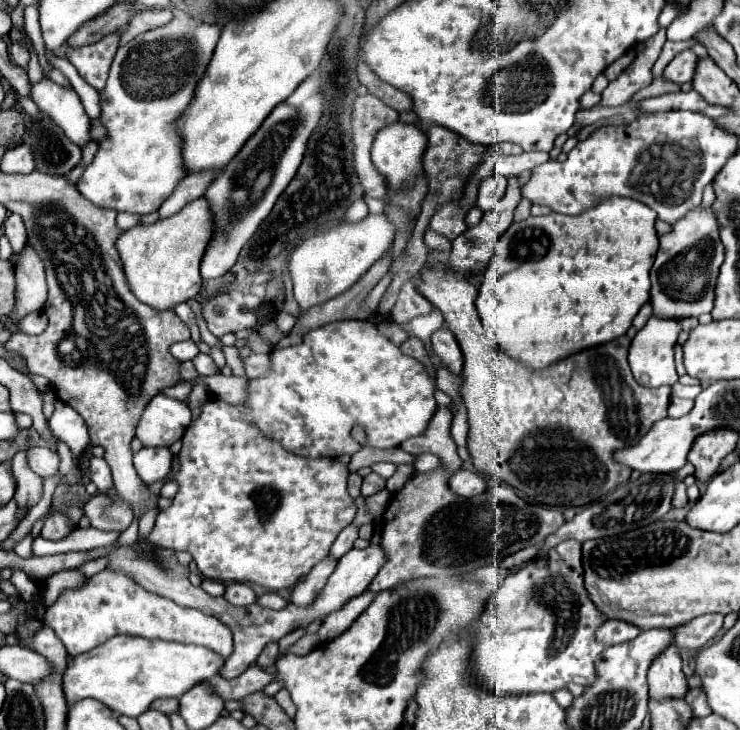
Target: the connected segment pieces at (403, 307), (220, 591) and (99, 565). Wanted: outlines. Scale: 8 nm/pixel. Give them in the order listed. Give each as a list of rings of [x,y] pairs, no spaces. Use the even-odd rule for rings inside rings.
[[[410,277],[410,279],[402,285],[400,295],[398,295],[398,301],[396,301],[394,309],[392,309],[392,319],[394,319],[396,323],[410,321],[410,319],[414,319],[414,317],[418,317],[418,315],[430,313],[432,303],[430,303],[424,295],[420,295],[420,291],[418,291],[416,285],[418,285],[418,277]]]
[[[204,579],[202,581],[202,589],[206,591],[206,593],[210,593],[210,595],[214,595],[214,597],[220,597],[220,595],[224,595],[224,585],[220,583],[220,581],[212,581],[212,579]]]
[[[99,558],[79,566],[78,569],[87,577],[91,577],[96,573],[103,571],[106,568],[106,563],[106,558]]]

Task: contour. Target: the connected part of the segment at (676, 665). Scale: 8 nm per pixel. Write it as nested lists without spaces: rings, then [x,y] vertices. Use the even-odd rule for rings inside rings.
[[[670,645],[648,671],[650,699],[684,699],[688,683],[682,673],[682,659],[676,645]]]

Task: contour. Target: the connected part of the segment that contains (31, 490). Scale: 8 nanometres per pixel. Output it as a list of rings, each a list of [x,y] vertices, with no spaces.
[[[26,449],[18,451],[12,459],[12,471],[14,471],[14,477],[16,477],[16,483],[18,483],[18,489],[16,489],[16,503],[18,507],[26,513],[28,509],[32,509],[40,497],[42,497],[42,477],[38,477],[30,467],[28,467],[28,461],[26,461]]]

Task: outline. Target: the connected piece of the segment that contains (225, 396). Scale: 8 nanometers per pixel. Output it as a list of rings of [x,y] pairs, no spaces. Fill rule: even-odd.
[[[218,373],[218,375],[210,375],[210,377],[198,377],[196,381],[204,381],[210,387],[212,395],[216,395],[218,399],[238,405],[246,393],[246,385],[250,379],[246,375],[244,377],[234,377],[234,375],[226,377],[222,373]]]

